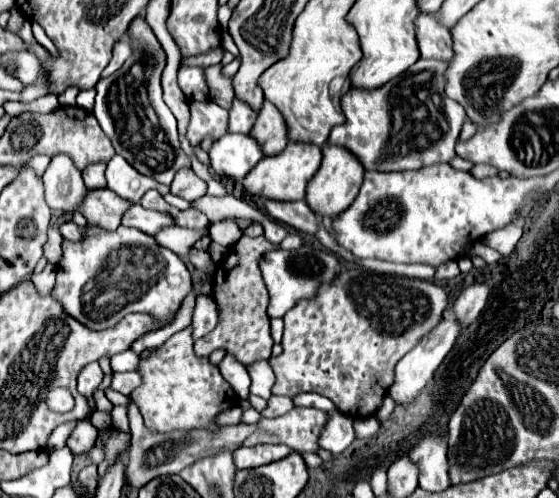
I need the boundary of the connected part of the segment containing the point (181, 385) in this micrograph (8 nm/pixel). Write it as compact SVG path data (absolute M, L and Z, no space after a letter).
M191 326L173 334L155 356L141 360L139 372L143 384L131 392L131 398L137 402L145 426L151 432L167 434L171 430L219 430L217 416L239 404L239 396L221 376L219 368L209 362L209 358L199 358L193 352Z

